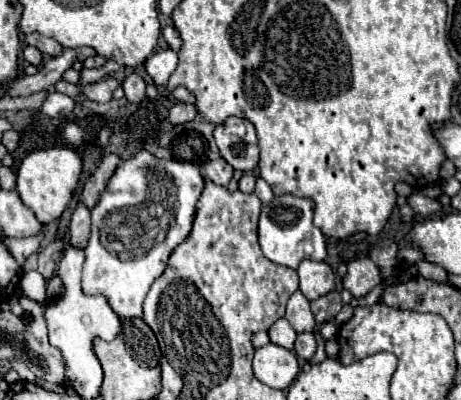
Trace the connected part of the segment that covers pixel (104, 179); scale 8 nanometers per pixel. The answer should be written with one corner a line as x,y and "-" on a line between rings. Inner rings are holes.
106,154
102,158
102,162
98,164
96,172
92,174
92,178
86,182
84,192
82,192
82,202
86,204
88,210
92,210
98,204
98,200
100,200
102,192
106,190
106,186
110,182
112,174
116,172
118,164
120,164
120,158
116,154

